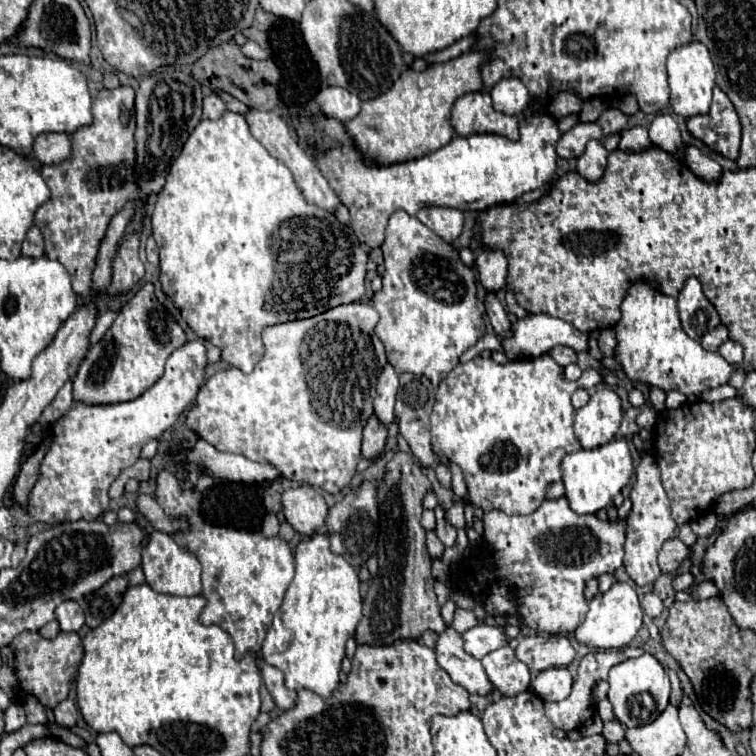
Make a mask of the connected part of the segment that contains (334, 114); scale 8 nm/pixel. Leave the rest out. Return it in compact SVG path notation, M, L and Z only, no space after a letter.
M325 87L325 89L321 89L317 93L315 101L319 105L319 111L325 117L337 119L341 123L353 119L361 109L361 99L357 95L353 95L353 93L349 93L347 89L341 89L341 87Z

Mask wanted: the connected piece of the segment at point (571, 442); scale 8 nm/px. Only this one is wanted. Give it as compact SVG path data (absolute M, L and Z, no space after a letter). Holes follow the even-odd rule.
M477 355L467 363L455 365L453 371L437 387L437 397L431 413L433 453L437 457L445 455L449 461L461 467L469 489L469 501L475 507L481 507L483 511L501 509L507 515L529 515L541 505L549 485L561 479L563 457L581 447L573 433L575 409L571 405L571 395L575 389L591 389L602 382L602 376L593 368L583 371L577 381L563 379L561 367L549 355L541 355L531 361L511 361L507 365L499 365L491 357L487 359ZM467 427L471 427L471 441L469 437L463 437L461 431L455 431Z

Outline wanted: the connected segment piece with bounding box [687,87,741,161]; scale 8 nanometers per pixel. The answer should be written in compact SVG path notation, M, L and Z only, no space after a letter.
M719 87L713 89L709 117L707 113L689 117L687 129L695 139L703 141L709 149L721 153L725 159L737 159L741 143L741 123L733 103Z

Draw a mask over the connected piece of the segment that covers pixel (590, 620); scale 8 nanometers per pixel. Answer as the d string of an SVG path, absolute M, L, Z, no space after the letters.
M613 583L613 587L601 595L595 595L589 603L589 613L585 621L575 629L575 639L587 647L597 647L597 649L619 649L631 643L631 639L637 635L641 629L641 617L643 609L639 605L637 593L633 587L627 583Z

